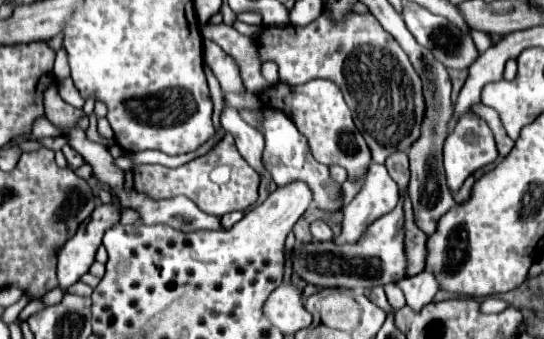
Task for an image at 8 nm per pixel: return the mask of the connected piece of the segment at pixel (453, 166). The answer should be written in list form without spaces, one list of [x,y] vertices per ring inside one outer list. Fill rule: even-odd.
[[[474,113],[462,115],[462,119],[456,123],[454,131],[444,141],[444,173],[446,173],[446,183],[448,183],[450,191],[456,193],[476,169],[494,163],[496,157],[498,157],[496,143],[494,143],[494,137],[492,137],[492,131],[488,129],[488,125]]]

